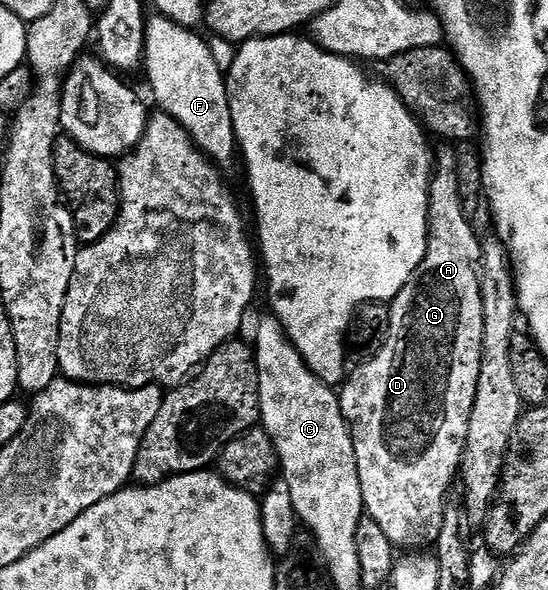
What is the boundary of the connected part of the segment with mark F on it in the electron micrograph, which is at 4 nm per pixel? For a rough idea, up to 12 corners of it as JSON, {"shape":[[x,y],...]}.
{"shape":[[172,19],[145,22],[159,108],[213,162],[234,155],[228,89],[211,49]]}

